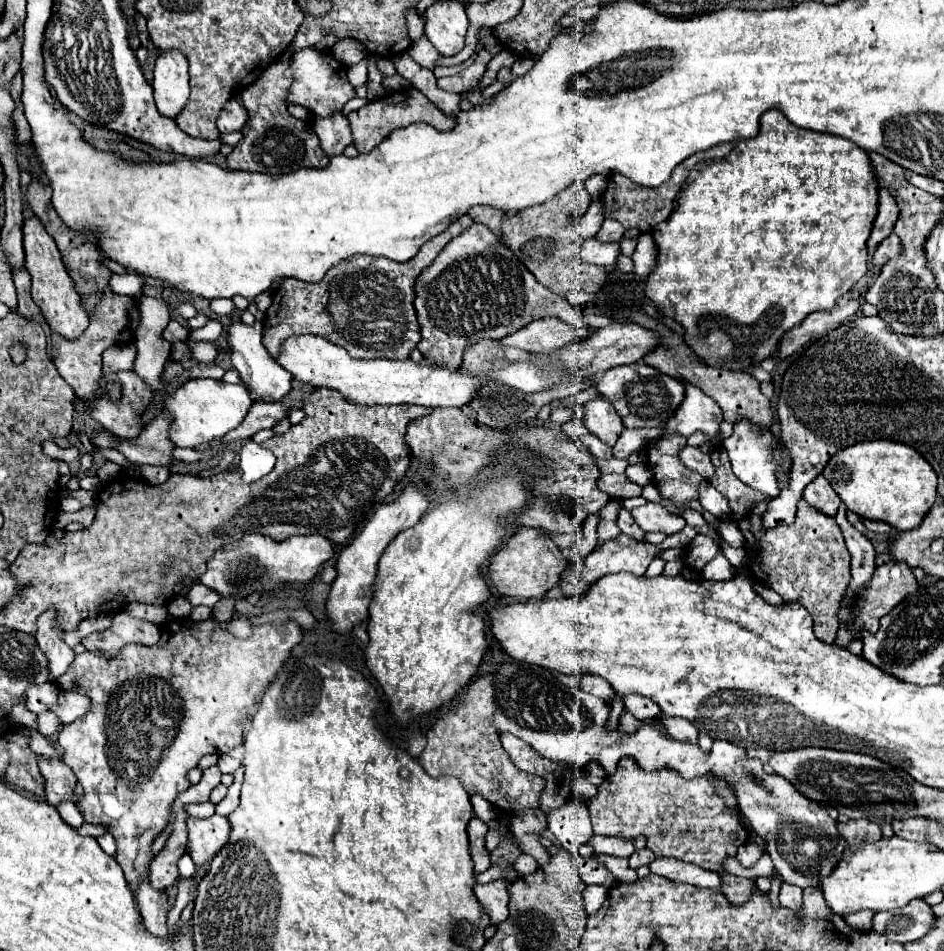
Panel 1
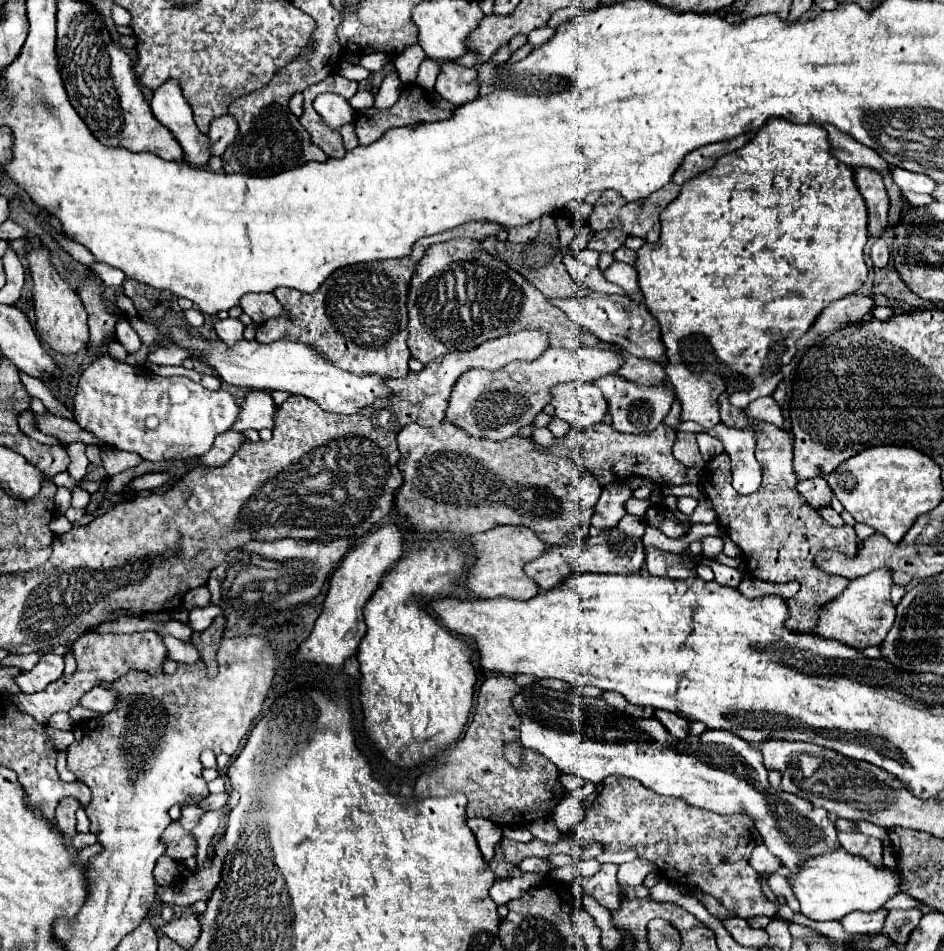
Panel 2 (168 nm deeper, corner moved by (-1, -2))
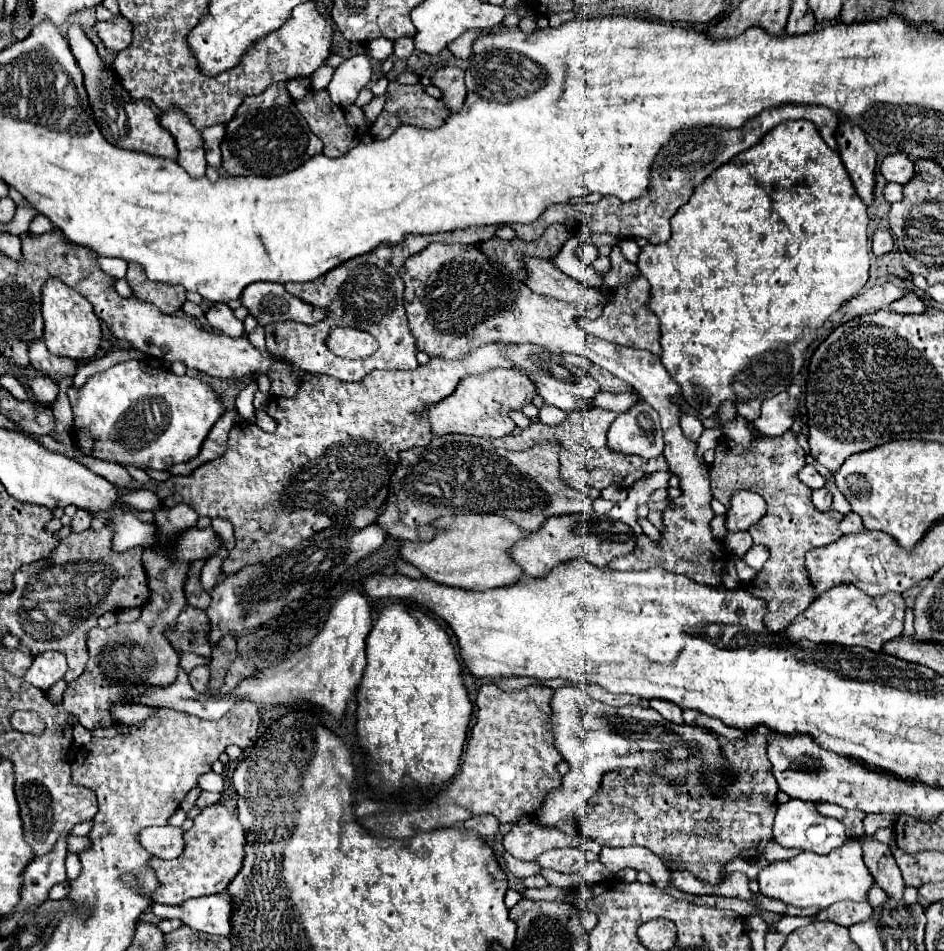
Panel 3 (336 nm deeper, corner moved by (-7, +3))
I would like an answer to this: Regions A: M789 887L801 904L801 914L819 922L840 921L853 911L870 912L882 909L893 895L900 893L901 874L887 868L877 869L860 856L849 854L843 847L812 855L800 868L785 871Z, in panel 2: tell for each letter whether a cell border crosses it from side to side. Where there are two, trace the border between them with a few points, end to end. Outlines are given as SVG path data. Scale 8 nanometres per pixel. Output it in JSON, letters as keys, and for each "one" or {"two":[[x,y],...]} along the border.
{"A":"one"}

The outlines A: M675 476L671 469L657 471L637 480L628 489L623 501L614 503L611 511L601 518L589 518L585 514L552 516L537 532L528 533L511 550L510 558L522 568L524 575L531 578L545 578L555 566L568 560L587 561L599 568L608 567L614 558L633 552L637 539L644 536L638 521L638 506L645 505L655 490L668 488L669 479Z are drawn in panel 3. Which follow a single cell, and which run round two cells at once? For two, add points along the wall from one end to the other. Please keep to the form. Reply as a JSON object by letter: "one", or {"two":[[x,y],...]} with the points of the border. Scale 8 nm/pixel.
{"A":"one"}

